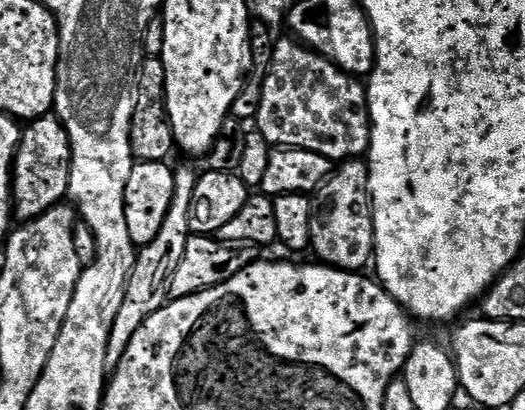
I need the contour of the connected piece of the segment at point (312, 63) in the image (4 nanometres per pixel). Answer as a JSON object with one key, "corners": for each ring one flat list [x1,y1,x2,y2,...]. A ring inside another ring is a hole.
{"corners":[[289,39,290,41,279,40,274,46,274,54,272,55,272,63,270,70,266,72,266,80,262,86,262,98,260,99,260,111,256,118,256,129,264,135,264,139,272,147,285,147,288,149,303,149,304,151,316,151,320,155,324,155,331,163,341,163,351,159,361,158,370,152,370,106,366,103,366,85,353,73,346,73,343,69,330,61,321,53,314,52,313,49,302,44,297,39]]}

